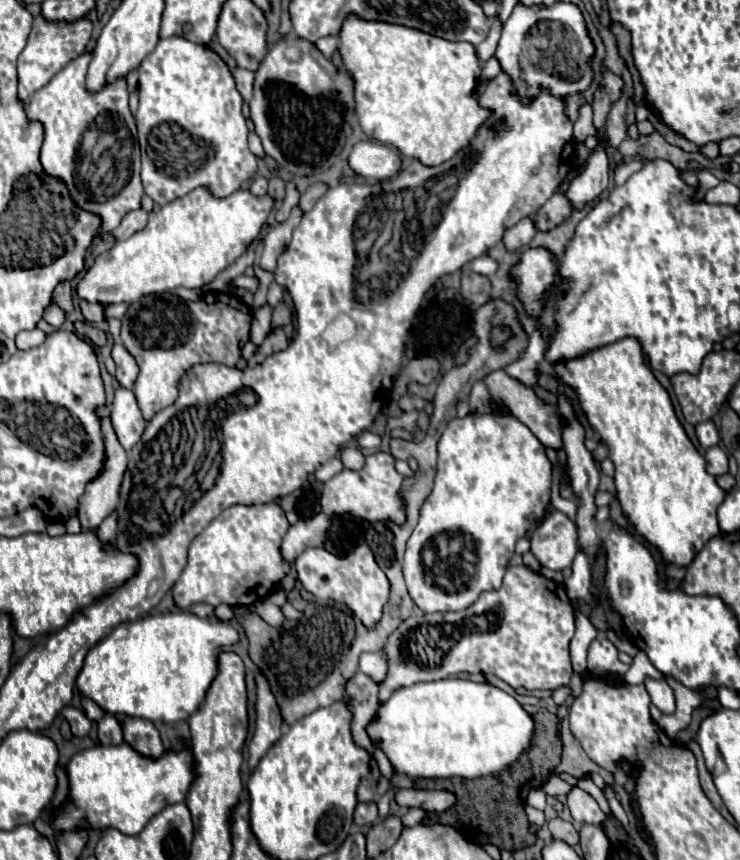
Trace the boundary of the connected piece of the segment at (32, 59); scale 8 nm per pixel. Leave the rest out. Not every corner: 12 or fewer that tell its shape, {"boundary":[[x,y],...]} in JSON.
{"boundary":[[34,20],[18,56],[24,102],[84,54],[92,24]]}

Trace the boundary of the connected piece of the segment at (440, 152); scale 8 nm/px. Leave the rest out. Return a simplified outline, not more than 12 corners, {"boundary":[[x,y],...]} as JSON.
{"boundary":[[346,16],[368,138],[426,166],[488,118],[472,44]]}

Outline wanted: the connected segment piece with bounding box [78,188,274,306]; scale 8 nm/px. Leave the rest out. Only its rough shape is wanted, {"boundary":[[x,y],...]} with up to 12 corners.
{"boundary":[[206,188],[100,254],[78,298],[134,302],[210,284],[274,200]]}

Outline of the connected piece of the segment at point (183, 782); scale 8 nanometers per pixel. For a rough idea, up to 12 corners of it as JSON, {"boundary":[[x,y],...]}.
{"boundary":[[128,744],[66,764],[56,832],[138,834],[184,802],[190,750],[148,760]]}

